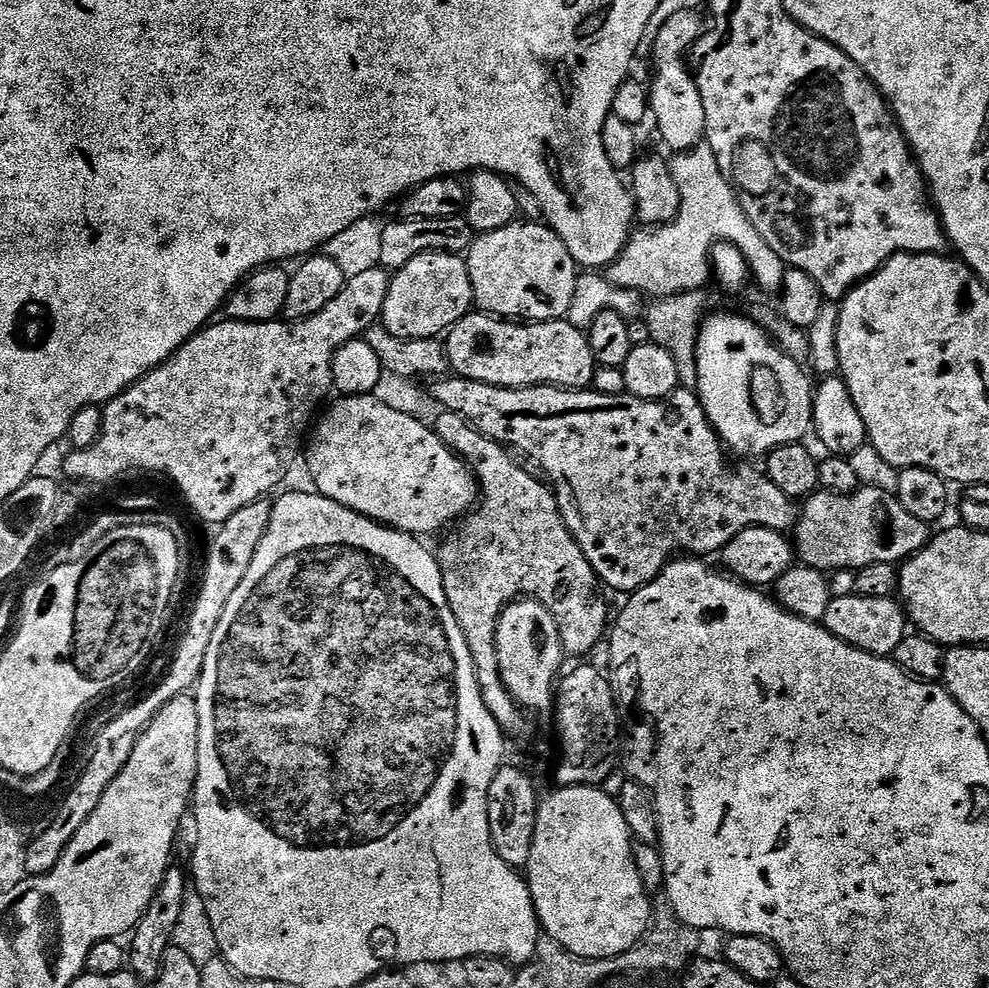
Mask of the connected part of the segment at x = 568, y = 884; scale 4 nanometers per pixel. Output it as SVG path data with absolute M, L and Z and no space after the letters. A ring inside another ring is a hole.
M600 786L557 787L556 792L539 801L534 842L526 869L528 889L543 935L570 950L570 954L578 954L587 960L609 960L626 954L626 950L648 935L654 919L653 901L642 886L634 862L633 834L626 826L626 818L622 818L617 797L607 796L604 790Z

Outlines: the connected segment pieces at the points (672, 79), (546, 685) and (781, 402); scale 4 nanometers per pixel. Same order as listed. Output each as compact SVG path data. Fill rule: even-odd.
M682 10L666 18L666 22L662 22L662 30L658 30L650 61L651 67L656 67L656 73L650 79L650 116L653 121L656 119L660 136L672 147L673 153L688 152L704 140L706 110L702 106L702 94L696 85L695 75L684 65L684 56L686 60L704 34L706 20L700 15L697 10Z
M531 598L509 604L496 627L496 653L500 677L513 700L529 713L551 713L566 653L550 609Z
M720 312L717 316L709 315L700 325L700 337L696 343L698 382L694 391L729 453L764 458L778 446L801 443L804 435L813 431L814 384L808 381L809 373L792 361L755 320L744 316L736 312Z

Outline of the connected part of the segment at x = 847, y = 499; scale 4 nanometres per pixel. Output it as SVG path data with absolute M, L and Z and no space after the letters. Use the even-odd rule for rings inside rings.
M862 486L850 494L817 490L807 497L800 508L800 517L796 519L794 547L799 563L833 574L847 568L859 570L874 566L874 562L899 565L921 552L933 535L929 524L908 513L893 493Z

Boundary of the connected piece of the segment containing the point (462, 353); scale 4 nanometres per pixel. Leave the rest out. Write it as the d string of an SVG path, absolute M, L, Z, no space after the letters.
M479 310L463 316L453 328L449 328L446 333L446 351L448 353L448 363L451 371L458 376L464 376L467 380L477 380L483 384L492 384L496 388L537 388L540 384L550 384L558 388L571 388L573 390L584 390L589 387L598 367L594 354L590 350L590 342L585 329L576 328L563 320L542 320L539 322L513 322L508 318L497 318L487 315Z

